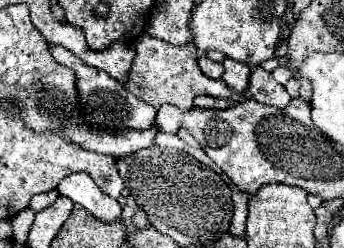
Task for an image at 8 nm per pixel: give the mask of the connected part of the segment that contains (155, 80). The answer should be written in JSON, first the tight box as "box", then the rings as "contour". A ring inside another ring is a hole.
{"box":[124,34,246,110],"contour":[[[146,34],[140,38],[140,42],[136,46],[136,58],[128,72],[128,82],[124,86],[134,96],[152,104],[154,108],[160,108],[162,104],[172,104],[182,110],[188,110],[188,108],[192,108],[192,100],[200,94],[214,96],[214,98],[226,98],[232,102],[246,100],[246,94],[226,88],[224,80],[212,80],[202,74],[202,70],[198,68],[198,50],[194,44],[172,46],[164,40],[158,40],[158,38],[146,36]]]}

